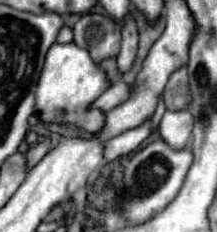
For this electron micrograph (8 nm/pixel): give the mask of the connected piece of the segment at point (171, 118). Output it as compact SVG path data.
M166 111L160 121L160 137L172 149L184 149L190 143L192 135L192 115L190 111Z

